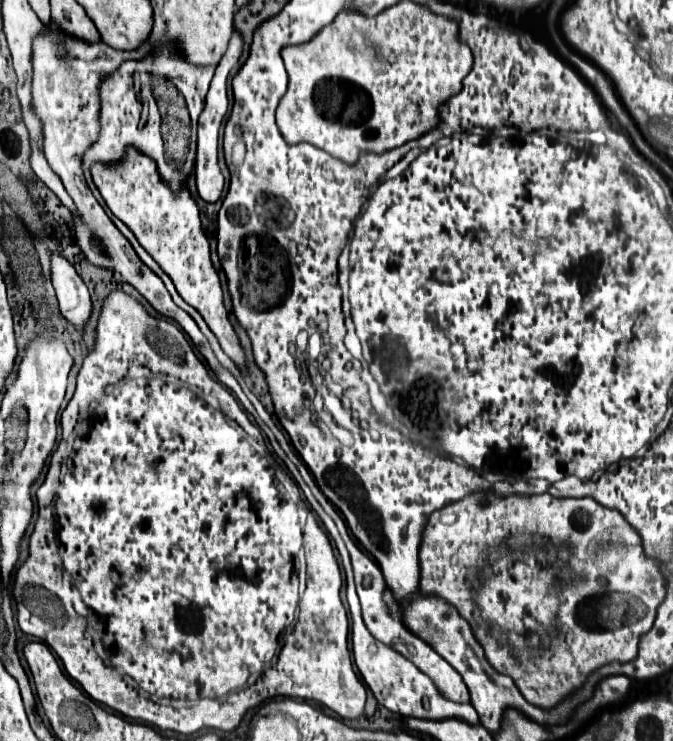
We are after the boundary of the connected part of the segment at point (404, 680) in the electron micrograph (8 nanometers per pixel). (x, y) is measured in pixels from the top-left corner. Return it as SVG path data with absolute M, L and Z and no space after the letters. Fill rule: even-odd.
M307 496L307 502L311 504L311 508L317 512L317 516L321 518L325 530L329 532L329 536L335 540L339 556L341 556L341 564L345 570L345 582L347 582L347 604L349 604L349 614L351 614L351 640L353 640L353 658L355 664L359 668L359 674L363 678L363 682L371 688L373 696L377 698L379 704L383 704L385 708L389 708L395 714L401 716L411 716L411 718L423 718L423 720L447 720L447 718L459 718L467 724L479 724L479 716L475 712L475 708L471 704L459 704L459 702L451 702L445 700L435 684L419 670L415 668L415 664L411 664L411 660L407 660L405 656L401 656L399 652L395 652L393 648L385 646L383 642L375 640L371 636L371 632L367 630L367 626L363 624L361 618L361 606L359 606L359 598L355 592L355 584L353 584L353 570L351 570L351 562L349 562L349 552L337 532L335 522L325 514L325 510L319 506L319 502L313 496Z

